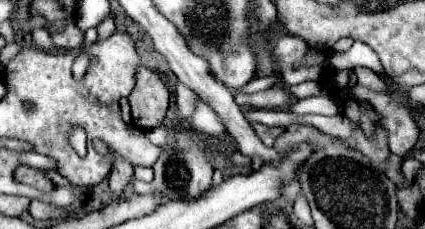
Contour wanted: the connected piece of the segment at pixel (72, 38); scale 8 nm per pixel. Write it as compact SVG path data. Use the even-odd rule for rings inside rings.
M69 20L65 32L51 32L51 38L53 38L55 46L59 46L59 48L79 50L81 42L83 42L83 32L77 28L75 20Z

